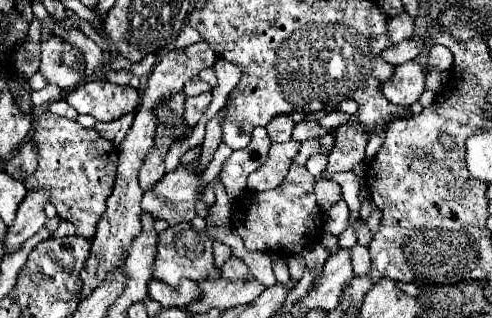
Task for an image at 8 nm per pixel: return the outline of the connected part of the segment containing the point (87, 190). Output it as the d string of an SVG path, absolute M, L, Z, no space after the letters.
M50 111L38 117L32 139L38 143L40 161L34 175L26 179L26 187L30 191L48 187L50 203L56 207L58 217L70 221L76 227L78 237L92 239L96 235L96 225L106 211L106 199L114 187L118 149L96 129L84 129L78 121Z

